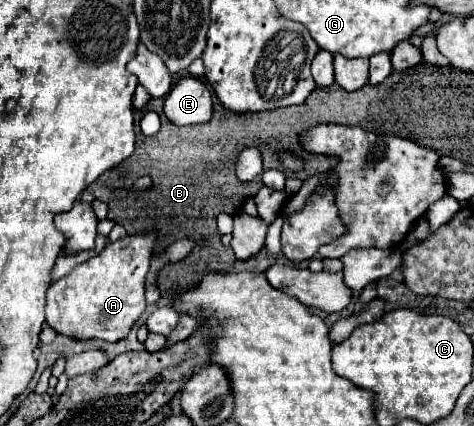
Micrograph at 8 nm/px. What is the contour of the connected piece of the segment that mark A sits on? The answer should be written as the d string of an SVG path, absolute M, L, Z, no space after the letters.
M154 229L126 235L114 243L106 243L102 253L76 265L72 275L58 279L46 293L46 323L56 333L78 339L124 339L132 325L146 309L146 275L150 271L150 259L158 233Z

